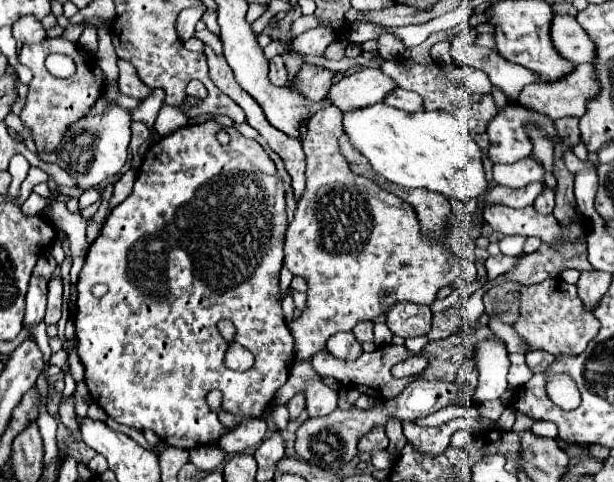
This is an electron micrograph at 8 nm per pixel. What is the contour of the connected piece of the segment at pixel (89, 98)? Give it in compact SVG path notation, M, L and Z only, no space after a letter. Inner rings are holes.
M61 36L47 38L35 46L23 46L23 50L19 54L19 62L33 70L33 80L29 82L27 102L21 110L21 120L31 128L37 150L49 154L59 146L59 142L65 134L65 128L71 122L85 116L89 112L89 108L95 104L95 100L101 96L101 90L105 88L104 73L93 61L91 54L87 54L85 50L79 50L79 46L73 46L73 42L63 40ZM47 52L61 52L61 54L71 56L73 62L77 64L77 72L71 78L55 78L45 68Z

